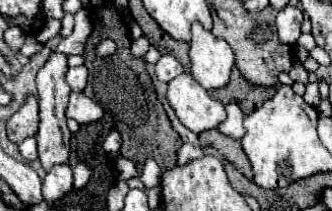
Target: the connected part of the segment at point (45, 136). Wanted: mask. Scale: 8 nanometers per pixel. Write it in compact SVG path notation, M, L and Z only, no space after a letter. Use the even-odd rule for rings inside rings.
M51 51L47 63L39 69L37 73L37 91L39 91L39 131L37 131L37 145L39 145L39 161L45 171L49 171L53 165L59 163L69 163L71 157L71 147L67 143L67 101L69 101L69 85L65 81L67 73L67 55L59 51Z

